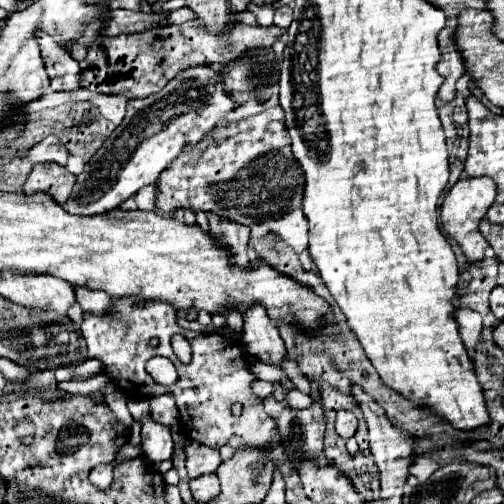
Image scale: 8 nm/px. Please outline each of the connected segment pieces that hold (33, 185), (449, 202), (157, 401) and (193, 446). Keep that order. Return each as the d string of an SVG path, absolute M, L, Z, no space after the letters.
M37 163L33 165L23 191L25 195L43 191L53 195L53 199L61 205L65 205L65 199L69 199L69 191L73 191L73 183L75 183L75 175L71 175L65 167L57 165L57 163Z
M463 177L455 183L455 187L449 191L449 195L445 197L445 201L441 205L443 229L449 237L453 237L459 243L459 247L469 263L483 261L485 249L489 247L489 243L479 233L479 223L481 223L481 217L485 217L487 209L493 205L493 199L495 199L495 183L489 177L475 177L475 179Z
M167 393L167 395L159 395L159 397L151 397L151 417L163 425L179 423L177 405L175 405L173 395Z
M187 441L185 453L187 453L187 473L190 479L207 473L215 473L221 465L219 451L211 447L201 447L193 441Z

